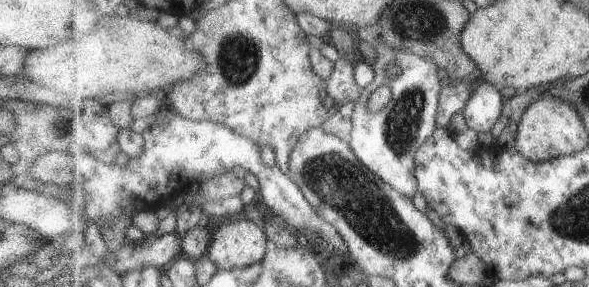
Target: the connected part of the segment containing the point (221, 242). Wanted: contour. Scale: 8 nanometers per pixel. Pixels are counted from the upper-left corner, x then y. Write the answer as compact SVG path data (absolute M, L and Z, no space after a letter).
M237 219L217 228L206 254L219 270L246 268L264 258L267 240L255 221Z

